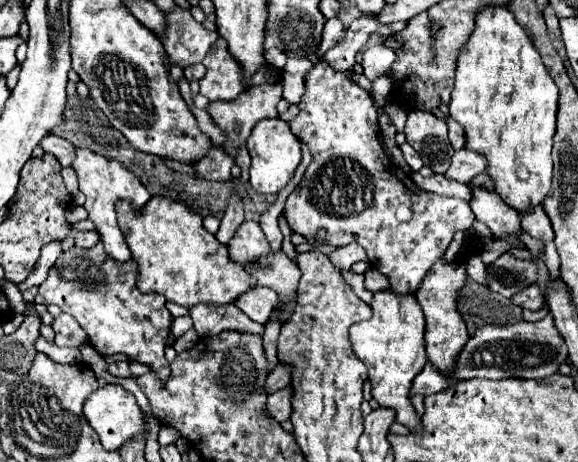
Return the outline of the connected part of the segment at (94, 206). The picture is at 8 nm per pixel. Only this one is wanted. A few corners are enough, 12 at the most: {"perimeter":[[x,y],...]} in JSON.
{"perimeter":[[77,148],[73,168],[105,252],[129,262],[115,206],[143,210],[145,186],[117,160]]}

